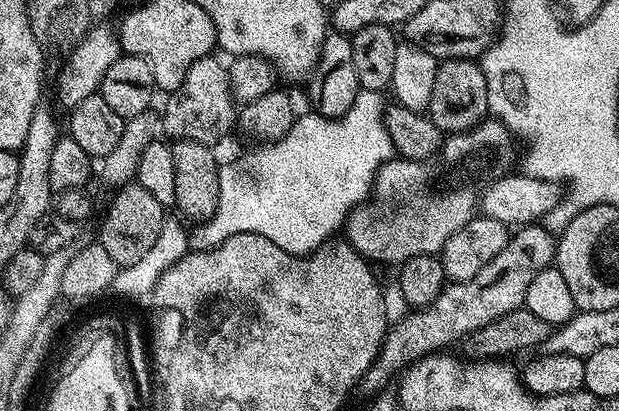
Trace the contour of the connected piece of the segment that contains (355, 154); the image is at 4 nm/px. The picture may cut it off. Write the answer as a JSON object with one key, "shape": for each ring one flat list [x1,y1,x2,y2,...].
{"shape":[[362,91,357,94,355,103,351,107,351,111,347,111,341,117,318,117,316,112,309,111,306,117,298,116,282,137,277,140,264,144,263,148,251,152,247,157,241,158,239,161,222,164,219,167,220,171,220,191,219,191,219,207,216,208,216,213,211,220,204,222,198,229,200,229,195,239,199,242,200,248,213,248,215,245,223,242,224,239,229,239,232,235,237,234,257,234,262,235,263,238,269,239,271,243,275,243,275,247,283,247,283,251,288,253,296,253,304,255,311,253,318,249,322,243,330,240,334,236,333,233,344,226,348,216,368,198,373,188,373,178,378,169,394,156,393,144,385,130,385,111,387,108,386,102,381,102,382,94,377,91]]}

